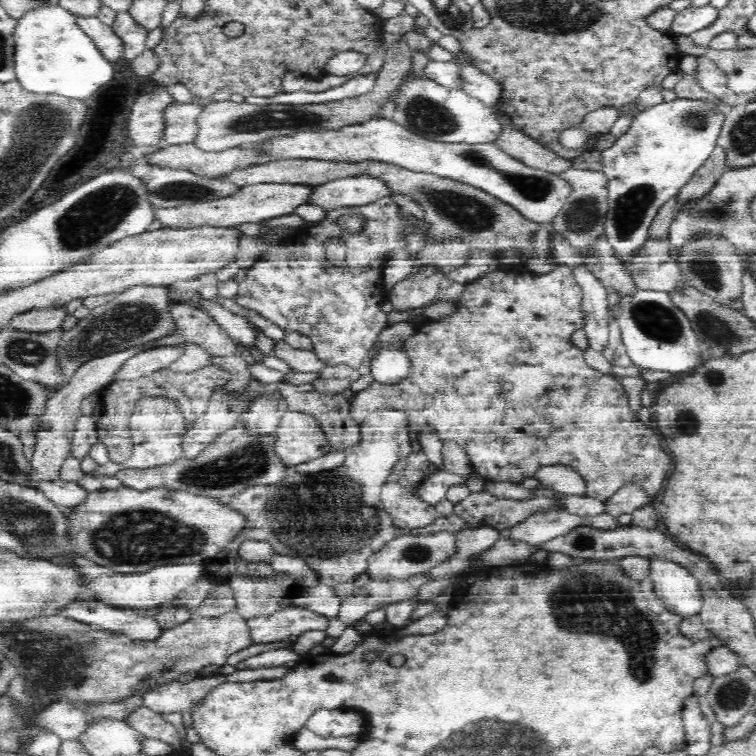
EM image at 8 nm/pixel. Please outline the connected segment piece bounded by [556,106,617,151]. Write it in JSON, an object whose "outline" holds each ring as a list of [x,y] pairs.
{"outline":[[[614,106],[602,107],[593,110],[583,116],[580,124],[574,124],[562,130],[556,141],[565,150],[586,150],[590,149],[594,139],[611,133],[611,128],[616,122],[617,108]]]}

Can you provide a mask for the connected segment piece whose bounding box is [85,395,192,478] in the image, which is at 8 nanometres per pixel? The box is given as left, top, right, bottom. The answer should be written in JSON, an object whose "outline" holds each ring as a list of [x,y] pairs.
{"outline":[[[144,395],[141,396],[133,406],[129,418],[129,431],[132,441],[132,452],[130,458],[123,463],[107,462],[102,466],[85,472],[86,476],[92,478],[114,478],[128,469],[149,469],[157,466],[164,466],[183,457],[182,438],[186,431],[192,427],[182,413],[180,401],[172,395]]]}

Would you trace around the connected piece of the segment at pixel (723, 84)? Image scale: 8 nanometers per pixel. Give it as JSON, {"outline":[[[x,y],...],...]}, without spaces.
{"outline":[[[700,56],[697,59],[698,80],[696,82],[709,94],[724,99],[729,107],[734,106],[736,94],[728,87],[728,73],[718,63],[707,57]]]}

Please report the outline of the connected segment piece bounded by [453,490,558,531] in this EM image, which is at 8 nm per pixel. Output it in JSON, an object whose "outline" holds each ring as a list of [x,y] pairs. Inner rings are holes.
{"outline":[[[476,491],[453,506],[453,513],[461,516],[471,527],[491,526],[498,531],[508,529],[513,524],[526,518],[534,509],[558,506],[548,495],[538,495],[525,499],[504,498],[488,491]]]}

